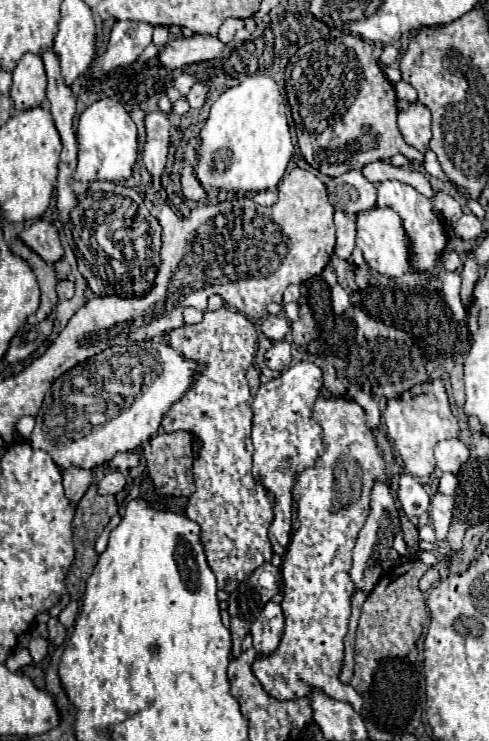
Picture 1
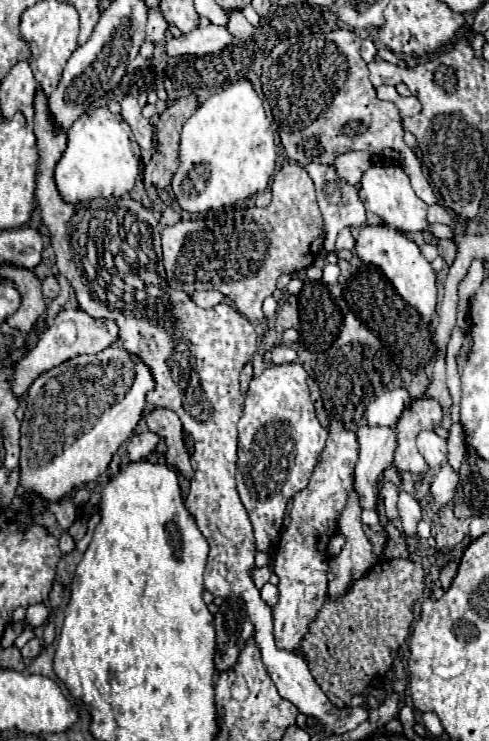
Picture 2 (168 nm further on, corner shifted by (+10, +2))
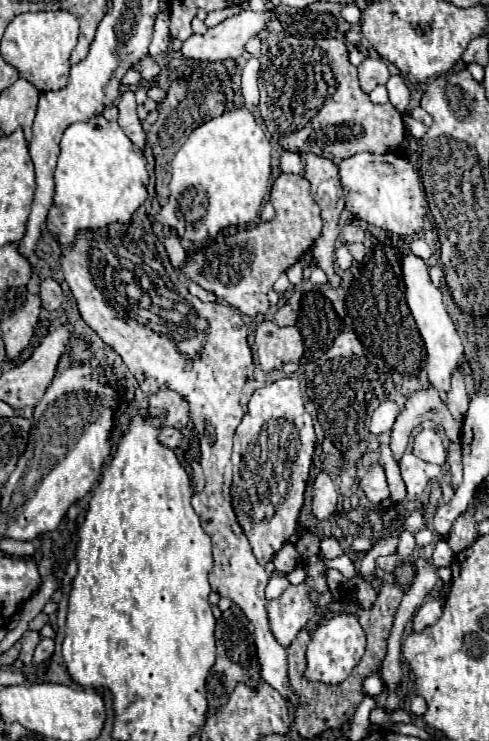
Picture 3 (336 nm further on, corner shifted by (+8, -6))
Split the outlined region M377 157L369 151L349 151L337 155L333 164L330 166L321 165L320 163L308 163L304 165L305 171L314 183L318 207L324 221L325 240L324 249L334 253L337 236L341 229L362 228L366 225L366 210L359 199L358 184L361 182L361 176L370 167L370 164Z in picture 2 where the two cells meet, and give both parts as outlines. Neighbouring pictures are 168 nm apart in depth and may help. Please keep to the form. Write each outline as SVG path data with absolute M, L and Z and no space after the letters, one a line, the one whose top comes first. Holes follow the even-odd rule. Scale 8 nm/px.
M349 151L337 155L330 167L337 173L342 182L358 186L361 176L377 157L369 151Z
M308 163L304 165L304 168L314 183L318 207L324 221L324 249L334 253L337 236L341 229L344 229L344 227L362 228L362 226L366 225L365 207L361 199L359 199L358 188L342 182L342 179L338 178L332 167L321 165L320 163Z

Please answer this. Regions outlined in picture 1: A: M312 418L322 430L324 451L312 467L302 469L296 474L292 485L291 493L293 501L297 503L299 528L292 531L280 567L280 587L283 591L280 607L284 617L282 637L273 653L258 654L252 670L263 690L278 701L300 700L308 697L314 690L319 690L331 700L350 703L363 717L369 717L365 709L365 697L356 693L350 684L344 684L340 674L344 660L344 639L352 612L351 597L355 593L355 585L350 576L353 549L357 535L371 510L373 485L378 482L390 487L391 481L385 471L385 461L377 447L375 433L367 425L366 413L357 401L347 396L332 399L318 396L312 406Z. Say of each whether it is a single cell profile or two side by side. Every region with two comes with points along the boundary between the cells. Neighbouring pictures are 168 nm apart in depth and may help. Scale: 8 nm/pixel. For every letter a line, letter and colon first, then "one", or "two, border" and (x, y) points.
A: one

